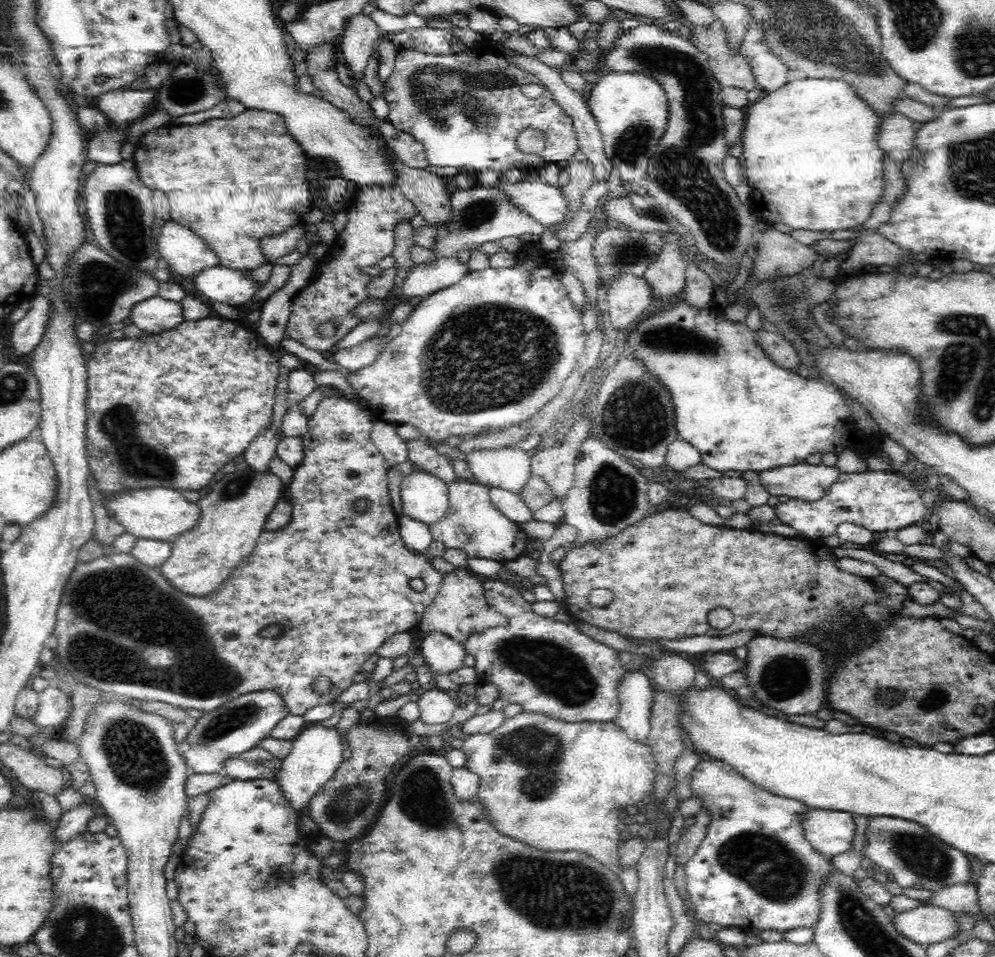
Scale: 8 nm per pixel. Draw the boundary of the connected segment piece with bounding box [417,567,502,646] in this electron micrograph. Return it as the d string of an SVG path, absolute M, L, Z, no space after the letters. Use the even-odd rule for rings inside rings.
M458 567L443 575L440 590L434 597L432 604L426 608L417 627L426 634L443 632L443 634L450 636L450 639L456 640L464 646L470 634L482 634L486 628L501 624L502 620L498 613L491 613L493 610L486 602L482 590L482 579L468 572L465 568Z

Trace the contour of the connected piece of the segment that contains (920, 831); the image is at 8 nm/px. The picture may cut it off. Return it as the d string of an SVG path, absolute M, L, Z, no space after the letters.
M873 816L870 817L870 820L868 820L868 826L865 830L865 838L867 840L865 844L865 855L870 858L870 860L875 864L877 868L884 868L885 873L889 875L889 878L896 881L902 888L914 888L918 886L920 889L928 890L929 892L936 892L936 890L944 890L944 888L948 888L948 886L952 886L952 884L970 883L974 880L974 874L971 872L971 866L968 862L968 856L964 852L956 850L954 847L946 844L943 840L936 838L934 834L930 834L930 832L928 832L926 828L918 823L899 818Z

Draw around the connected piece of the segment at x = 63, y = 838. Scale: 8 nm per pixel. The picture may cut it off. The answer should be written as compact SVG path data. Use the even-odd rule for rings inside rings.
M82 803L74 809L62 812L59 821L55 822L53 835L61 844L74 840L88 830L89 820L101 811L98 805Z

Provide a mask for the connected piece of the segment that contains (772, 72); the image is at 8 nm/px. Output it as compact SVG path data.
M748 22L741 53L751 66L757 87L765 94L782 88L788 82L789 68L769 51L763 40L763 22Z

